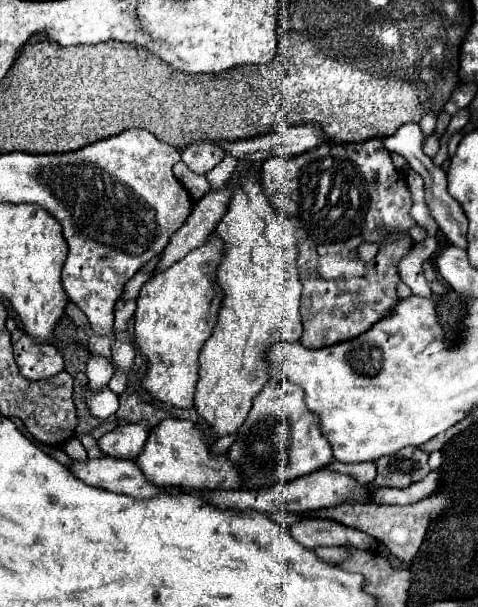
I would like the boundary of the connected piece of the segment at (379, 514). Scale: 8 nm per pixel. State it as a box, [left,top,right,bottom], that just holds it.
[298,496,452,562]

